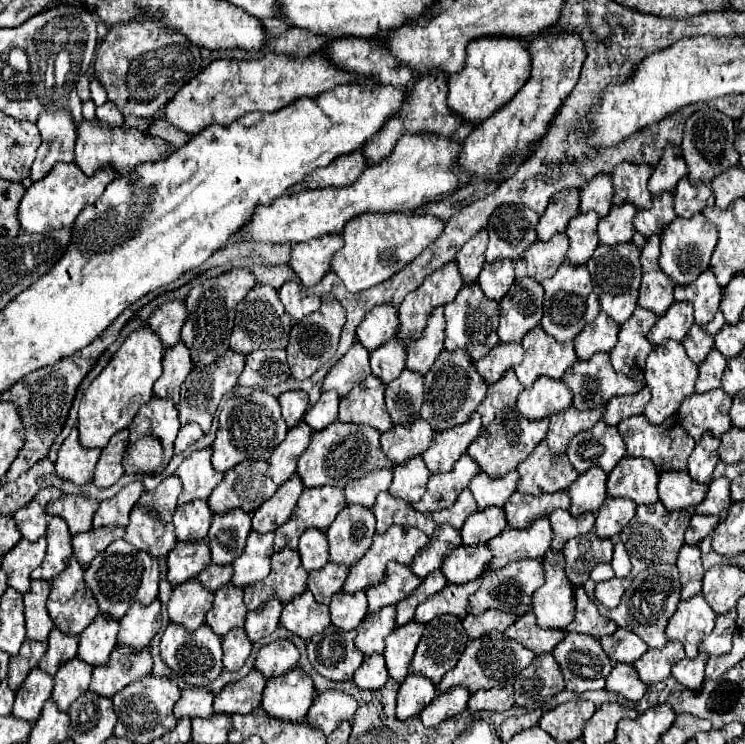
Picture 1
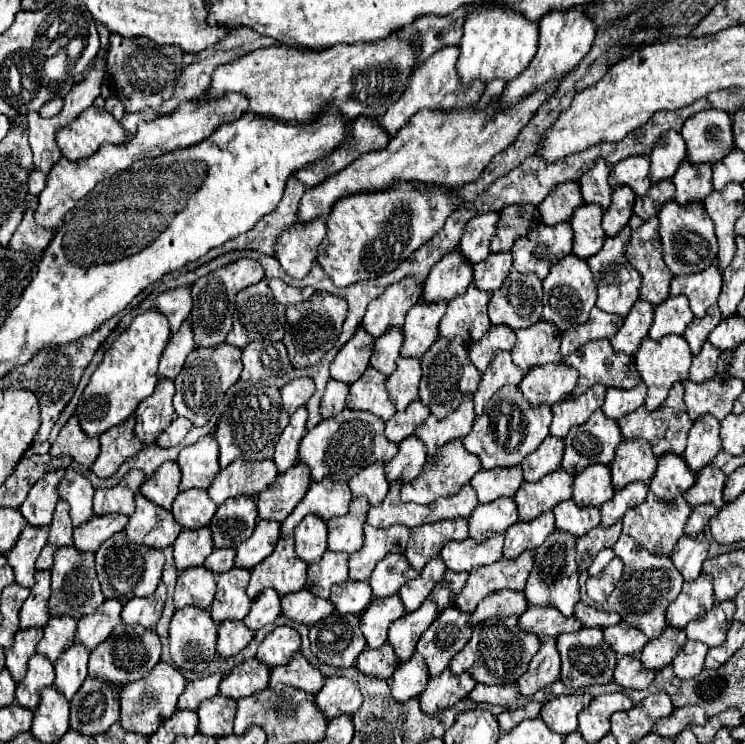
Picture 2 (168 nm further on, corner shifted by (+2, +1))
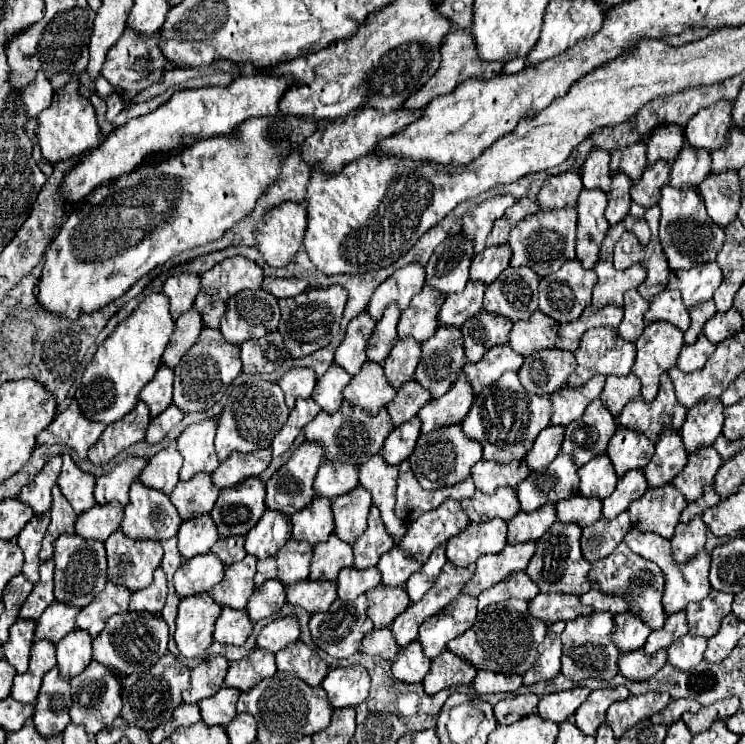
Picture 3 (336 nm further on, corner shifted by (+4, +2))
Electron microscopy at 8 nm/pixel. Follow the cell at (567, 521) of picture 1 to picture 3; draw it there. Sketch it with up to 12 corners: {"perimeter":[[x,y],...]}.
{"perimeter":[[571,496],[555,504],[563,524],[591,526],[601,518],[601,500]]}

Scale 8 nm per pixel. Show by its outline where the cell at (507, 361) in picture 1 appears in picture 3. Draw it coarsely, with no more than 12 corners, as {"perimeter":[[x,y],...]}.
{"perimeter":[[485,310],[461,328],[467,360],[509,342],[511,320]]}

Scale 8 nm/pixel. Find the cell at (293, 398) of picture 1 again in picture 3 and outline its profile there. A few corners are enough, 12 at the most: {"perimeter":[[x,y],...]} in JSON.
{"perimeter":[[293,368],[277,384],[291,410],[315,388],[311,368]]}

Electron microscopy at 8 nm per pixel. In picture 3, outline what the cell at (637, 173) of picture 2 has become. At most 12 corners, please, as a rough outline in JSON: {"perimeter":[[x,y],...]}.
{"perimeter":[[645,144],[611,154],[611,172],[639,182],[647,168]]}

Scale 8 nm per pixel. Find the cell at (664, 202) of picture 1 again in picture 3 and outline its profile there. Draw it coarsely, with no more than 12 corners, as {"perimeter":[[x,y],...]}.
{"perimeter":[[669,164],[649,166],[631,186],[631,200],[643,208],[659,202],[669,184]]}

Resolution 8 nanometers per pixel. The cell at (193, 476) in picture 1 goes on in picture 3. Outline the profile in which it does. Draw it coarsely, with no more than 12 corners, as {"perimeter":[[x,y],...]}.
{"perimeter":[[215,420],[183,430],[181,480],[219,466],[213,446]]}

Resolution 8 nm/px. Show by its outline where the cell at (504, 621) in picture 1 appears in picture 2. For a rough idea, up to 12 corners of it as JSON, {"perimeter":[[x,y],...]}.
{"perimeter":[[499,589],[487,595],[471,625],[499,615],[523,615],[529,607],[523,591]]}

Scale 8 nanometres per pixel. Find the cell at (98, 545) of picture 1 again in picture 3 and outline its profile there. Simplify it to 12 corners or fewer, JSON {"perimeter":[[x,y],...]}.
{"perimeter":[[93,506],[75,522],[81,538],[103,542],[121,528],[123,506]]}

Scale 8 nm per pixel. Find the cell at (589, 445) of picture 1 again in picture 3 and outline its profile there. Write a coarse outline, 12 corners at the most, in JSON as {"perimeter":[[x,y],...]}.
{"perimeter":[[593,400],[565,428],[561,450],[577,468],[605,454],[617,420]]}

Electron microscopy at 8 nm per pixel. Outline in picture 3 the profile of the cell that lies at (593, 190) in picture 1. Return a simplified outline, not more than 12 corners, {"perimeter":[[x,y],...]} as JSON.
{"perimeter":[[593,148],[581,166],[587,190],[611,190],[609,152]]}

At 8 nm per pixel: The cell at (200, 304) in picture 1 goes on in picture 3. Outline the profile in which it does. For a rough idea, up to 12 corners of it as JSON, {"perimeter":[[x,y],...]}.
{"perimeter":[[243,256],[201,276],[193,308],[219,328],[225,302],[261,288],[263,270]]}

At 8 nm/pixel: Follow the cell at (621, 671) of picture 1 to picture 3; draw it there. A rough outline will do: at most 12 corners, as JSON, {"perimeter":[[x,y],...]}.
{"perimeter":[[641,650],[621,654],[623,678],[649,680],[667,662],[665,650],[645,656]]}

